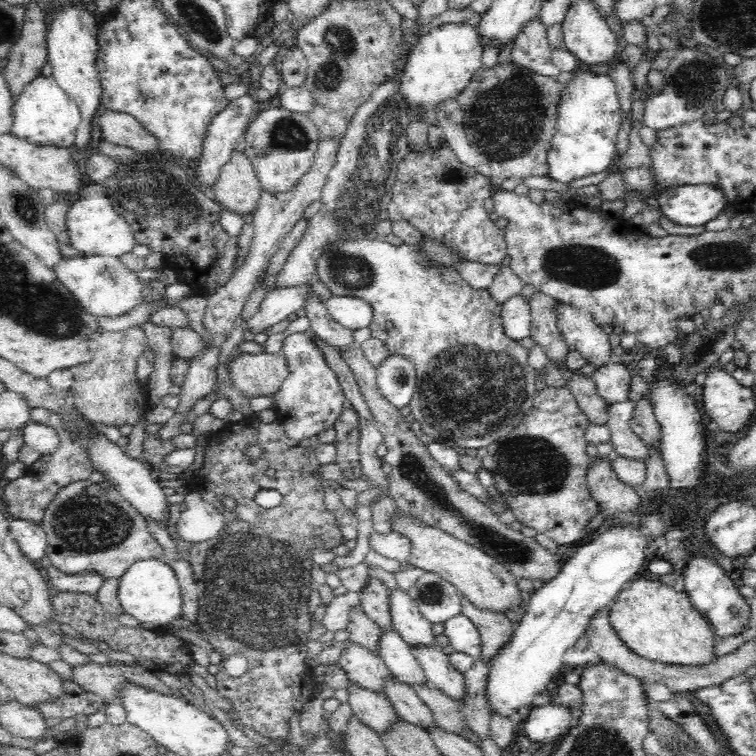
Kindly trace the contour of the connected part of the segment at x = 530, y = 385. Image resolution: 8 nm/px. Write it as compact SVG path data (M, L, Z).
M345 237L340 240L333 240L322 249L321 254L322 256L318 256L315 264L314 278L320 280L322 284L326 284L334 296L351 296L352 298L365 300L370 304L373 310L373 317L369 324L371 337L381 340L392 356L396 354L414 364L417 372L418 390L414 393L414 400L410 400L410 408L414 414L419 434L428 434L435 441L451 442L457 446L464 446L464 448L479 449L487 448L495 441L503 440L510 432L514 431L514 428L518 427L518 424L521 424L521 421L526 417L535 401L535 394L537 393L535 389L535 370L527 363L527 349L506 336L501 317L503 307L494 302L488 289L478 290L472 288L462 278L462 275L457 270L457 266L442 266L437 264L437 262L433 262L433 260L429 260L422 247L405 243L395 246L380 237L373 240L367 237L362 237L361 239Z

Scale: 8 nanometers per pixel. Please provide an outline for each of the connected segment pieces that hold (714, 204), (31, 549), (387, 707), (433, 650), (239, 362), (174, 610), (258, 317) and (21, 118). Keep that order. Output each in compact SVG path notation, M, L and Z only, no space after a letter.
M709 184L668 188L658 198L662 216L678 226L704 226L724 208L722 193Z
M12 520L8 531L16 541L20 552L31 561L40 561L45 558L47 535L43 524L28 520Z
M354 681L349 682L346 692L354 716L378 734L387 729L390 721L398 719L385 693L364 688Z
M413 644L411 653L422 667L426 677L425 682L432 688L437 688L452 697L460 700L465 689L464 674L460 674L449 663L449 655L442 652L441 647L429 644Z
M284 351L278 354L242 353L230 366L230 375L240 394L246 398L273 395L290 374Z
M157 558L140 560L131 564L124 571L124 574L119 578L118 601L124 613L136 618L140 624L156 624L157 629L162 629L183 612L178 579L171 566Z
M278 287L268 290L259 309L243 323L243 330L252 334L266 332L302 308L305 296L311 287Z
M41 74L30 81L13 104L11 134L30 144L72 149L77 140L81 115L76 103L58 86L53 75Z

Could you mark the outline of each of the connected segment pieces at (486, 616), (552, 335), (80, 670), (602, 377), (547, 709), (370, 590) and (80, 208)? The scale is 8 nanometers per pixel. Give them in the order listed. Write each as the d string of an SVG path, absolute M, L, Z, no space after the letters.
M464 594L460 596L461 614L470 619L481 634L481 657L488 662L511 637L512 620L503 612L475 606Z
M535 290L529 300L531 323L531 337L536 346L540 346L546 354L550 364L554 364L558 370L569 372L566 367L566 354L571 348L564 342L559 335L558 327L553 317L553 306L556 304L551 296L546 296Z
M88 661L84 664L71 665L72 680L84 690L101 696L104 701L117 698L119 686L128 681L123 678L121 670L110 664L98 664Z
M618 359L601 364L592 374L597 393L608 403L628 400L631 378L628 368Z
M537 701L535 708L530 708L525 712L523 721L523 730L526 736L534 744L546 744L546 742L557 743L572 727L573 713L568 707L562 706L554 701L549 703L545 701Z
M370 576L366 579L360 594L363 612L382 629L394 629L387 604L388 590L381 580Z
M89 182L79 190L78 196L80 199L71 205L66 215L69 245L83 257L102 256L120 259L130 253L136 244L133 229L111 207L110 201L103 193L103 185Z

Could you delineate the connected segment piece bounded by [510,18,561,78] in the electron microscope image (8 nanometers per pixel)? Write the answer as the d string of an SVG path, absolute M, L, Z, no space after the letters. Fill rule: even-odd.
M540 18L525 27L510 50L510 65L528 69L534 74L557 77L561 71L552 63L551 46L547 40L546 29Z

